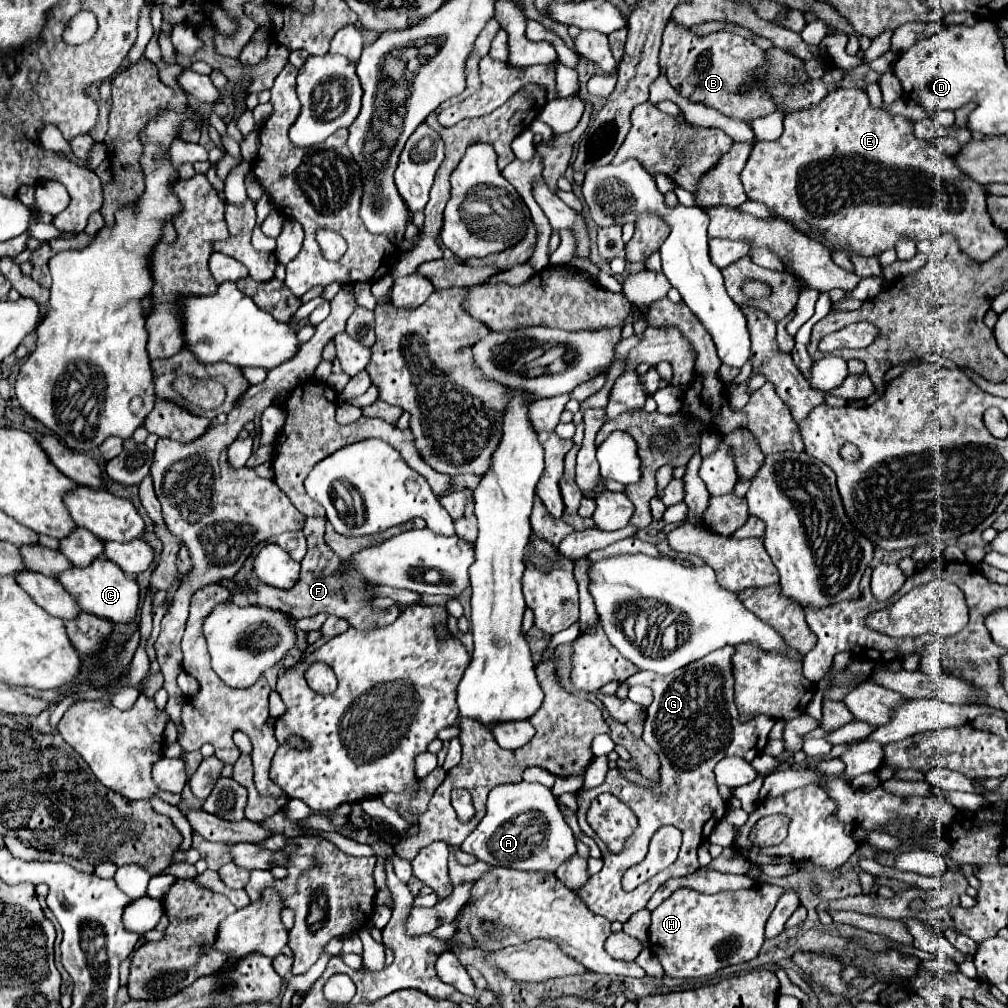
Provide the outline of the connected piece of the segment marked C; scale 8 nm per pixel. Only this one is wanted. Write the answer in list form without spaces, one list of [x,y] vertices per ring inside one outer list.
[[[95,559],[87,567],[67,569],[57,575],[57,581],[67,589],[67,593],[71,593],[71,597],[75,597],[77,605],[87,613],[105,617],[115,623],[129,623],[135,617],[139,605],[139,585],[131,575],[125,577],[125,573],[109,559]]]

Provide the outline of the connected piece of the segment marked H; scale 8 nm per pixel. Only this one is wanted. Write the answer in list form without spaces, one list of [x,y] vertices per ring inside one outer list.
[[[769,883],[717,895],[703,895],[687,887],[677,889],[651,911],[649,947],[669,977],[703,977],[721,967],[749,961],[763,945],[765,921],[781,893],[781,887]]]

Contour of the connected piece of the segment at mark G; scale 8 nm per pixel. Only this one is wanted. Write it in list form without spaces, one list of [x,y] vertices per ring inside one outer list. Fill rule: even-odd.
[[[723,647],[707,657],[687,665],[685,669],[677,669],[671,675],[655,675],[641,671],[635,677],[627,679],[625,685],[647,685],[653,689],[653,701],[647,707],[647,723],[643,729],[643,737],[649,737],[649,745],[661,755],[661,781],[657,787],[645,789],[629,783],[623,779],[615,769],[611,769],[605,777],[605,781],[589,789],[579,805],[577,819],[585,835],[593,837],[603,855],[603,869],[597,875],[591,875],[587,885],[581,887],[579,895],[583,903],[597,915],[609,919],[609,921],[621,921],[625,923],[633,913],[643,909],[651,895],[663,885],[667,879],[691,875],[699,869],[697,863],[697,847],[709,837],[713,827],[723,819],[727,805],[725,799],[717,793],[713,767],[725,759],[725,757],[741,757],[745,761],[753,761],[757,755],[763,753],[767,735],[775,723],[775,719],[769,717],[755,717],[747,723],[739,721],[737,709],[733,703],[733,675],[731,675],[731,655],[735,653],[733,647]],[[601,793],[611,793],[619,801],[623,801],[639,819],[639,827],[633,832],[625,845],[625,849],[619,854],[613,854],[607,846],[599,839],[591,825],[585,819],[585,813],[591,805],[591,801]],[[661,825],[673,825],[681,829],[683,833],[683,845],[679,851],[677,861],[673,863],[673,869],[661,871],[649,881],[645,881],[635,891],[627,893],[621,887],[621,877],[627,867],[641,863],[647,855],[647,845],[653,833]]]

